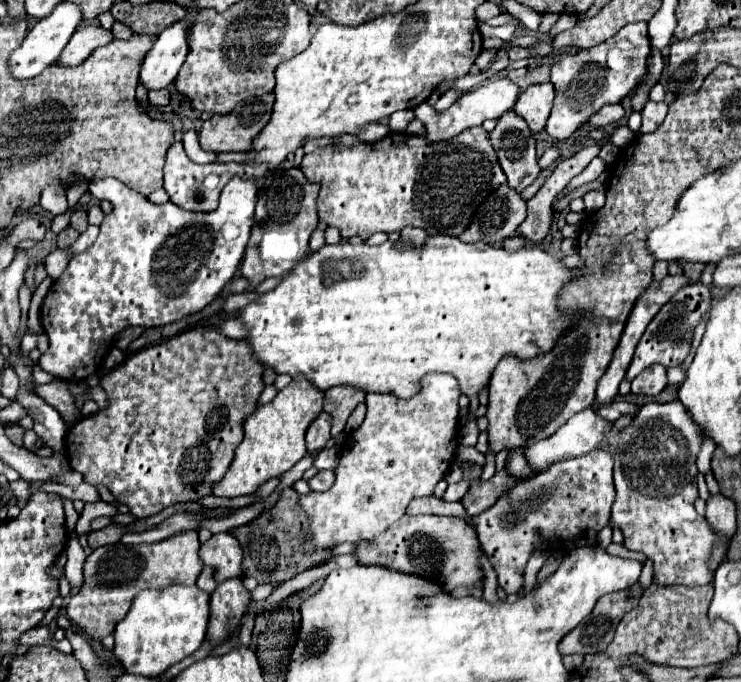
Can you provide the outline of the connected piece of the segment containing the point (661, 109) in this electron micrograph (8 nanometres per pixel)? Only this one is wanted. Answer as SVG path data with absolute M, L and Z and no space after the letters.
M648 101L648 105L642 111L642 127L640 127L640 133L654 133L658 129L658 125L664 121L666 111L668 111L668 105L664 101L662 103Z

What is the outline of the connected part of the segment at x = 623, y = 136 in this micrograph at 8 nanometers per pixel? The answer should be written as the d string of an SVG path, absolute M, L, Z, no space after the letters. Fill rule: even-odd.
M618 127L618 129L614 129L614 133L610 135L610 141L616 145L616 147L626 147L630 141L634 141L634 133L628 129L628 127Z

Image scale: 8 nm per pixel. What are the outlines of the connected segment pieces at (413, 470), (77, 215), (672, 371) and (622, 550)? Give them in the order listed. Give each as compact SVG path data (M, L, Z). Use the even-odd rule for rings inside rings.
M428 373L422 379L422 391L410 399L398 399L394 395L368 393L366 395L366 419L350 433L348 441L342 445L340 463L336 467L336 483L326 493L308 493L300 497L302 509L310 519L310 539L304 543L306 551L316 547L334 547L346 541L372 541L376 535L384 533L394 521L398 521L408 503L416 497L432 495L436 485L446 477L456 455L458 439L458 381L448 373Z
M74 209L74 211L72 211L70 227L74 227L74 229L80 231L80 233L86 231L86 227L88 227L88 217L86 217L86 211L84 211L84 209Z
M682 365L668 369L668 383L670 385L680 385L680 383L684 383L684 379L686 379L686 369Z
M610 543L610 545L606 547L606 553L614 555L614 557L622 557L622 559L636 559L636 561L640 561L642 565L646 563L646 557L644 557L642 553L634 553L634 551L628 551L624 545L616 545L616 543Z

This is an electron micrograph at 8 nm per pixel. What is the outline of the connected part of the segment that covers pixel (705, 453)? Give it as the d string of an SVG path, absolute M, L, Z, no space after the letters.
M704 437L702 451L700 451L700 455L698 455L698 471L700 471L702 475L706 475L706 473L712 471L712 469L710 469L710 459L712 459L714 449L716 449L716 445L712 445L712 441L710 441L708 437Z

